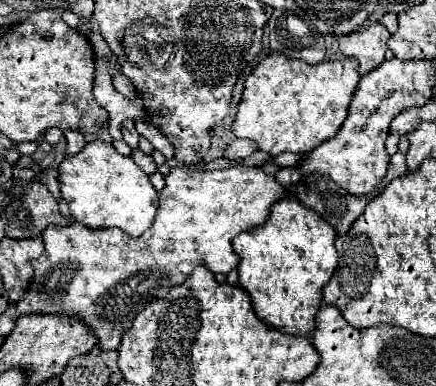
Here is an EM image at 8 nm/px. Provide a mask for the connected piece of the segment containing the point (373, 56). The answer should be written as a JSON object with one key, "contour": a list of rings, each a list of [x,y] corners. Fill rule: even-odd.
{"contour":[[[373,23],[363,31],[341,37],[339,49],[345,57],[355,59],[359,63],[359,75],[365,75],[381,65],[381,61],[385,59],[389,37],[391,33],[381,23]]]}

